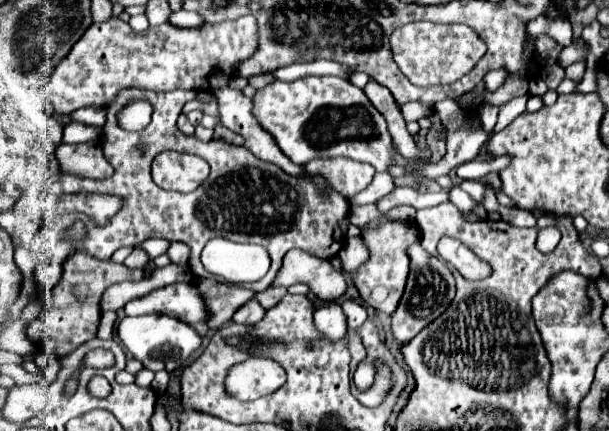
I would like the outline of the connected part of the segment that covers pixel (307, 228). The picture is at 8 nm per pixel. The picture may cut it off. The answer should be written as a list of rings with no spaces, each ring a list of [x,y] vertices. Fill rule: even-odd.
[[[124,89],[112,105],[106,105],[106,125],[102,127],[102,149],[114,167],[114,175],[106,181],[80,179],[74,175],[56,175],[48,181],[48,193],[54,197],[62,197],[68,193],[116,193],[124,197],[124,207],[120,213],[112,217],[112,221],[104,227],[96,225],[84,213],[66,213],[54,217],[52,223],[40,227],[32,241],[32,251],[36,253],[36,281],[40,287],[52,287],[60,277],[62,261],[68,257],[68,245],[60,241],[62,229],[70,227],[74,219],[80,219],[88,227],[88,237],[84,241],[84,249],[96,259],[110,259],[112,253],[120,247],[136,247],[140,241],[150,237],[162,237],[170,241],[182,241],[190,247],[190,269],[196,277],[208,277],[208,271],[200,263],[200,251],[212,237],[228,237],[240,243],[258,243],[266,247],[272,257],[272,267],[268,275],[258,281],[254,291],[268,289],[276,279],[276,273],[282,267],[282,259],[290,249],[302,249],[310,255],[324,257],[324,251],[338,241],[334,237],[334,225],[348,217],[350,201],[336,193],[322,177],[312,175],[312,181],[304,181],[304,177],[292,177],[284,173],[280,167],[256,159],[246,147],[238,147],[226,141],[200,141],[196,137],[186,137],[178,131],[176,122],[185,103],[198,97],[196,89],[174,89],[168,93],[152,93],[148,89]],[[130,99],[148,99],[154,107],[152,121],[146,129],[138,133],[122,131],[116,123],[116,113]],[[166,149],[176,149],[182,153],[194,153],[208,161],[212,173],[210,177],[194,191],[194,193],[170,193],[154,185],[150,177],[152,159]],[[320,189],[324,189],[324,199],[320,197]]]

